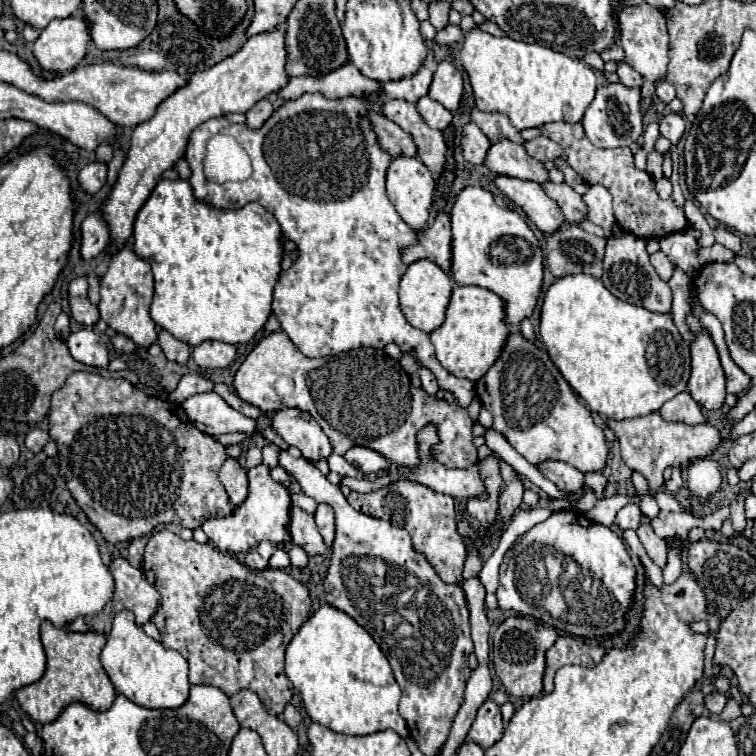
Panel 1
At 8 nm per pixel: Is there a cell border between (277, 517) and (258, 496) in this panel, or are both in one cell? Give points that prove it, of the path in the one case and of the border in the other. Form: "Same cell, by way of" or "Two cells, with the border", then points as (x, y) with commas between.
Same cell, by way of (268, 505)

